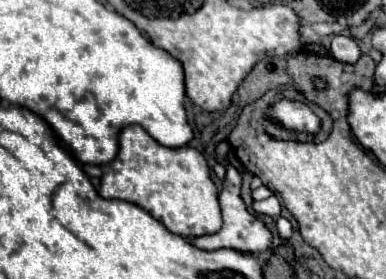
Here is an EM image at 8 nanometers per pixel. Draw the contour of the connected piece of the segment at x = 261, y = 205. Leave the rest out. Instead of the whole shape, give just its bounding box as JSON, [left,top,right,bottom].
[254,194,280,218]

